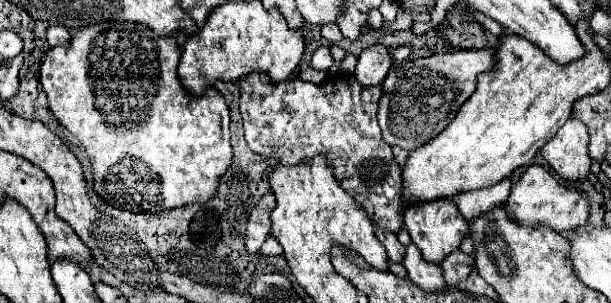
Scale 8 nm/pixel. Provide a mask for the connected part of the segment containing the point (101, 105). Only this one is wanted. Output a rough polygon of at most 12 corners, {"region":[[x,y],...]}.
{"region":[[139,23],[41,63],[95,191],[133,213],[215,195],[229,105]]}

